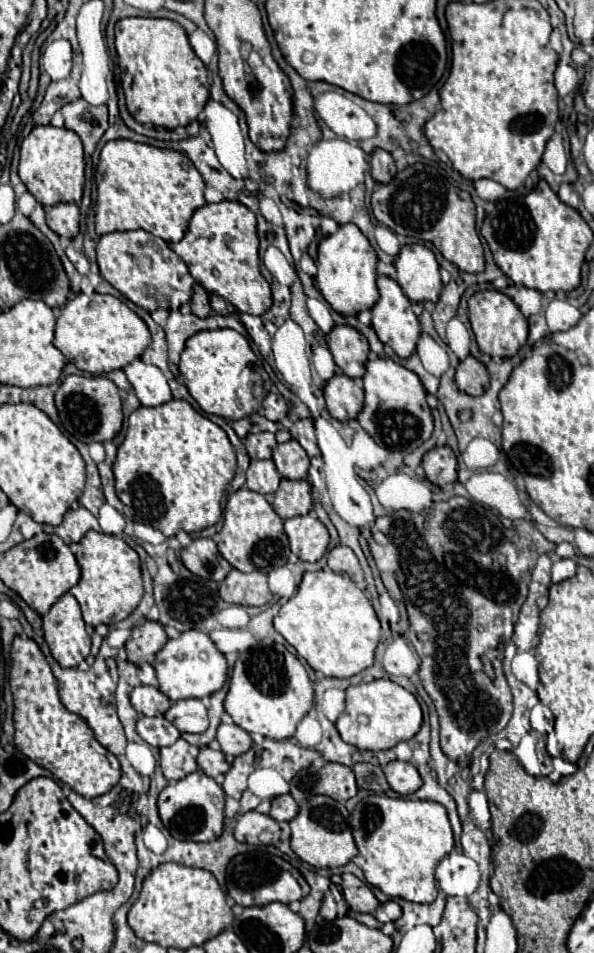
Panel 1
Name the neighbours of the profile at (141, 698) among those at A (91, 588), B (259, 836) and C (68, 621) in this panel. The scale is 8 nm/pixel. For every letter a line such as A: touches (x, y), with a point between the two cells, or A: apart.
A: apart
B: apart
C: apart

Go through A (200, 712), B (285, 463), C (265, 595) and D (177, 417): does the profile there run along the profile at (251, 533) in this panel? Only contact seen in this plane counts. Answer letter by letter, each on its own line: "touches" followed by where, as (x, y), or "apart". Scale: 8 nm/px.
A: apart
B: apart
C: touches (249, 571)
D: touches (223, 508)

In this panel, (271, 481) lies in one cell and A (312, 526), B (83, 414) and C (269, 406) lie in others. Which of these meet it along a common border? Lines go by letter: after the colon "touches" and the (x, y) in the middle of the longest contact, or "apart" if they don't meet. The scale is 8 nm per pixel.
A: apart
B: apart
C: apart

